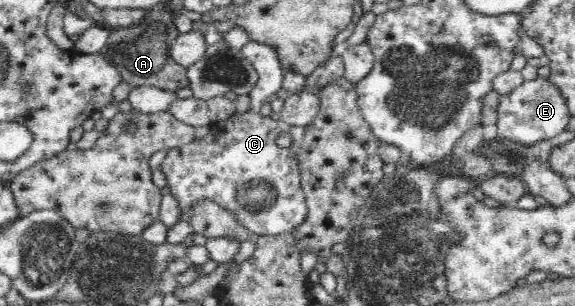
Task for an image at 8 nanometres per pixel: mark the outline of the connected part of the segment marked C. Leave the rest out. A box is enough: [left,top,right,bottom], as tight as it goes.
[161,41,308,236]

